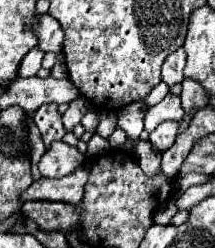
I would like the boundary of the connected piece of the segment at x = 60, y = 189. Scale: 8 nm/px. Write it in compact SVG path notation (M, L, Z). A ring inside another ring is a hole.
M88 164L78 166L72 174L64 178L40 178L34 182L22 196L22 202L28 200L48 200L48 202L66 202L66 204L78 204L84 196L84 186L88 180Z

